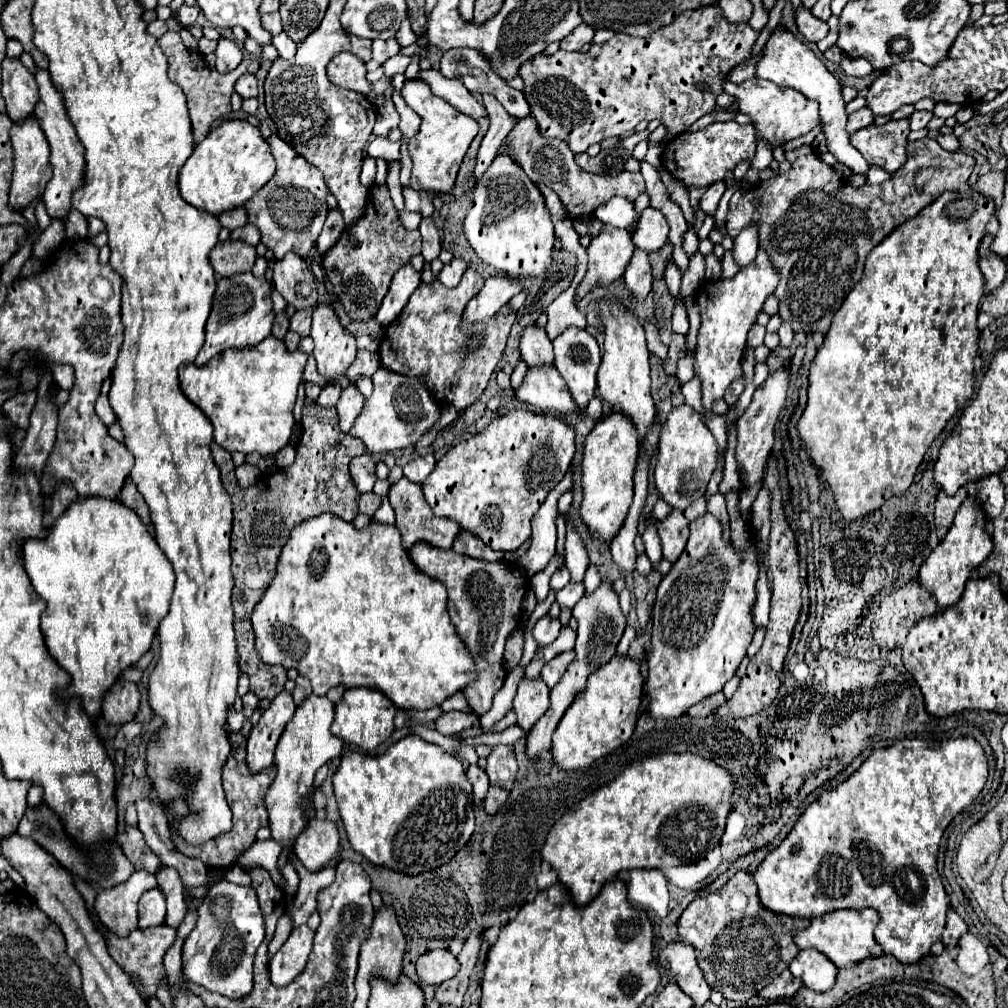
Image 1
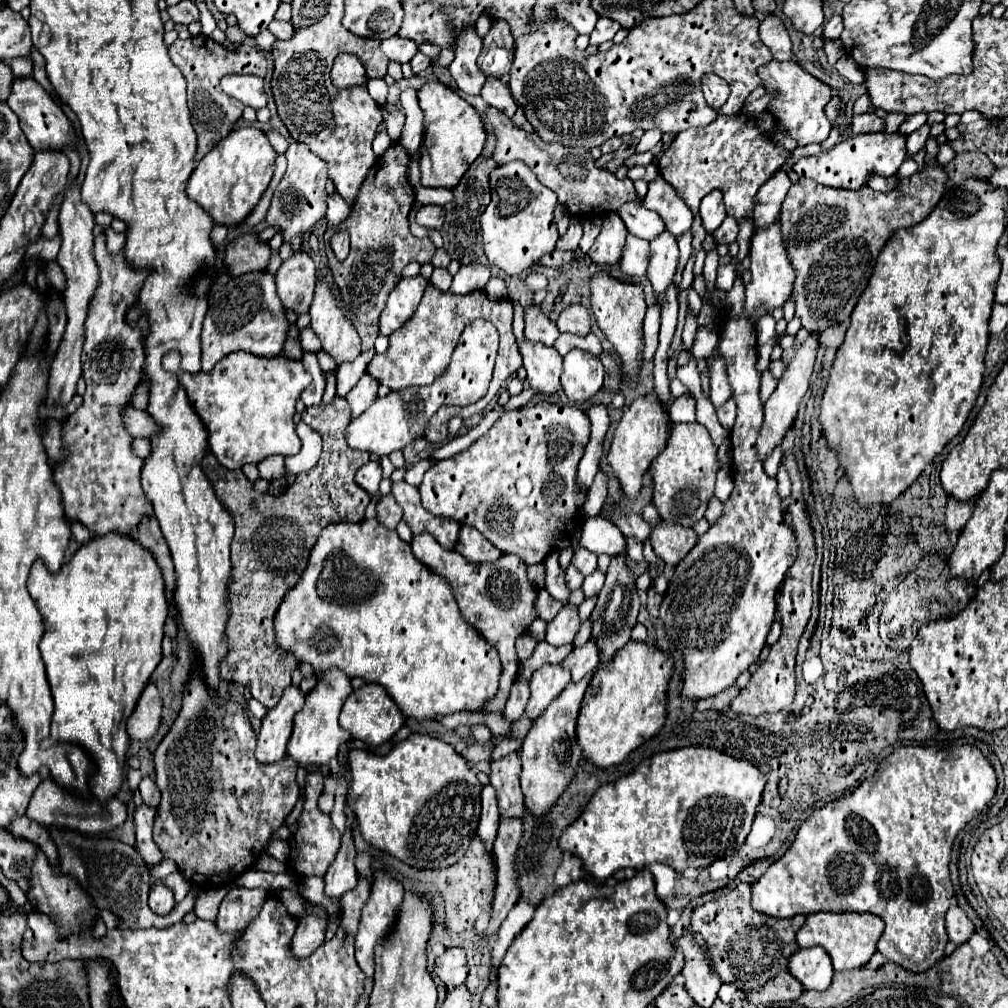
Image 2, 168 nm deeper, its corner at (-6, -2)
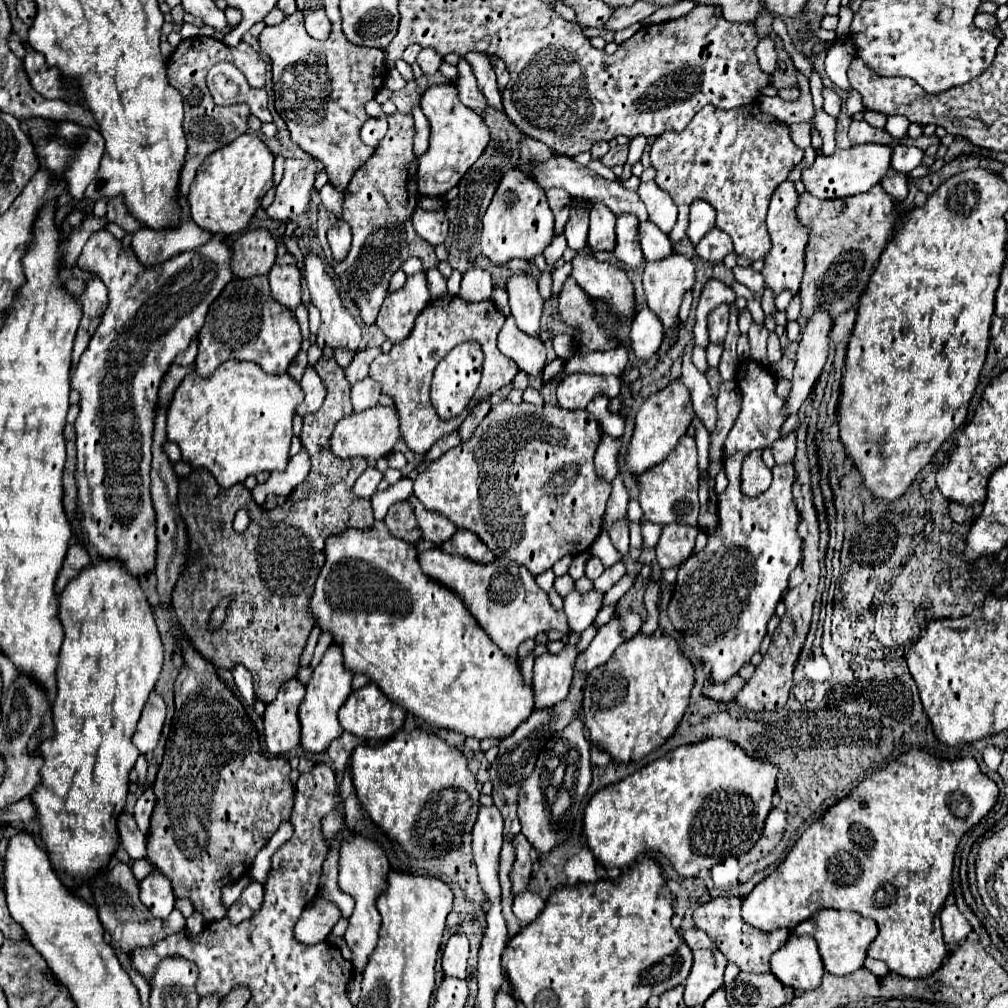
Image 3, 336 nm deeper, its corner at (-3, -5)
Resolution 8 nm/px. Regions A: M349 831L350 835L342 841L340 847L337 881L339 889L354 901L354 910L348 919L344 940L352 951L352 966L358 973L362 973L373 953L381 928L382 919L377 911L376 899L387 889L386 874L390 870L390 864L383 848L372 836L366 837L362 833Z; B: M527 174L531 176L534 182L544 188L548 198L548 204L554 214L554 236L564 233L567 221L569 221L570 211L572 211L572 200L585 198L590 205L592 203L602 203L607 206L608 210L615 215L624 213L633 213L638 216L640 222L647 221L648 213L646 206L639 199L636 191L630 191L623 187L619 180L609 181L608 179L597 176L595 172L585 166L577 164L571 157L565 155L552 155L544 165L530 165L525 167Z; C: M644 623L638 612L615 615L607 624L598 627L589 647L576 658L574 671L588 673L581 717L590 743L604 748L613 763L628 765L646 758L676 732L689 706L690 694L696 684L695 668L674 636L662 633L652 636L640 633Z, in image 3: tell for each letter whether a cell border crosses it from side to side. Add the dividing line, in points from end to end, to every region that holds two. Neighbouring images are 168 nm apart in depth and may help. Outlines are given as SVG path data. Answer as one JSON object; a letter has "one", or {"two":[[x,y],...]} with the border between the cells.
{"A":"one","B":{"two":[[546,191],[555,186],[564,189],[572,199]]},"C":{"two":[[639,633],[636,633],[620,644],[606,661],[588,673]]}}

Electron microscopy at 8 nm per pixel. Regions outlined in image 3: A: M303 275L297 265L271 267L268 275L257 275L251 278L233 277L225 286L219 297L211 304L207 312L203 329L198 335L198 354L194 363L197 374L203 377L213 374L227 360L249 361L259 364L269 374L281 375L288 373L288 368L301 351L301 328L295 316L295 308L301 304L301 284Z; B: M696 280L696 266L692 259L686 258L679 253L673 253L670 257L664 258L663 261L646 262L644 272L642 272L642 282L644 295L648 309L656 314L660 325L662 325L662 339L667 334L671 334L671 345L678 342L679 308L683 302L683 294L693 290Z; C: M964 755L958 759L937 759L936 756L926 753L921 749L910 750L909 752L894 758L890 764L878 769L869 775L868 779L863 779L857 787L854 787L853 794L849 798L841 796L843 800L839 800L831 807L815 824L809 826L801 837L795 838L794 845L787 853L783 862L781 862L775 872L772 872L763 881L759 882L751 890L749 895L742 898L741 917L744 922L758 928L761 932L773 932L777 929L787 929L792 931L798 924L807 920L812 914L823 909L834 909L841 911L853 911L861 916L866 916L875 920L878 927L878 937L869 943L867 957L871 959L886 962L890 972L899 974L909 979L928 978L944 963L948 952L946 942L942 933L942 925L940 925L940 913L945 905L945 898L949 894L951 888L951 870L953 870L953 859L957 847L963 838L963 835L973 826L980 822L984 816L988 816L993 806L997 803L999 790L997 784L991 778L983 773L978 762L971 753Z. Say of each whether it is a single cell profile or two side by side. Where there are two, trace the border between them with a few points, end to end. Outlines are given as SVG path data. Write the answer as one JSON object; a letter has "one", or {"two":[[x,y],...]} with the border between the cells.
{"A":{"two":[[268,275],[267,279],[272,296],[293,311]]},"B":"one","C":"one"}

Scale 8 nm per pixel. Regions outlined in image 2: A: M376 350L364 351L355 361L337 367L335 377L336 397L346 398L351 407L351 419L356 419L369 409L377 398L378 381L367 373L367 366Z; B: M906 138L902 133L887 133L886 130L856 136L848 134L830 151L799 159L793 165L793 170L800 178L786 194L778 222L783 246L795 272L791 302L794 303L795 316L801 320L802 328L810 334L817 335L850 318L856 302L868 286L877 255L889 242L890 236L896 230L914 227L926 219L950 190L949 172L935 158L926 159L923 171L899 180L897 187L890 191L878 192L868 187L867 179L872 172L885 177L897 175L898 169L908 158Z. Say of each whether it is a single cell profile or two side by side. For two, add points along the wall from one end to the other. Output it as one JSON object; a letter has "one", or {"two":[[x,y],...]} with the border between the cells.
{"A":{"two":[[366,371],[355,384],[345,397]]},"B":{"two":[[800,178],[812,178],[821,184],[842,189],[855,189],[866,184]]}}

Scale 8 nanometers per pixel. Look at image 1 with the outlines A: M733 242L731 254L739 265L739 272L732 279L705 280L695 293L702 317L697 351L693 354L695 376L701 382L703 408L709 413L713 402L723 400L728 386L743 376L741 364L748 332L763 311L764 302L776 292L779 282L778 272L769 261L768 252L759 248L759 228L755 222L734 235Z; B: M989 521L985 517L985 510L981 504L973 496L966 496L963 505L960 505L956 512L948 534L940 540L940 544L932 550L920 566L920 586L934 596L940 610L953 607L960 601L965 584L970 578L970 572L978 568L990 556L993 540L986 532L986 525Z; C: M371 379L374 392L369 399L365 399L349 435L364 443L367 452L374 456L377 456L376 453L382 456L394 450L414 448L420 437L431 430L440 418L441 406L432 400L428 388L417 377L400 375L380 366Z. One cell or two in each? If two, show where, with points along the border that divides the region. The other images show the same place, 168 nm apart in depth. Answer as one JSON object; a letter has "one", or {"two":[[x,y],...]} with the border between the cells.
{"A":{"two":[[759,248],[754,260],[739,268]]},"B":"one","C":"one"}

